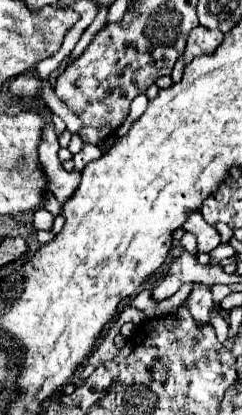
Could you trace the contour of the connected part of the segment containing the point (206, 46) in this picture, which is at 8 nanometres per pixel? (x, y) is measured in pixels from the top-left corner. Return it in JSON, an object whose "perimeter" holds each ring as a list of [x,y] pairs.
{"perimeter":[[[196,26],[190,34],[188,34],[188,44],[184,54],[178,58],[174,70],[172,70],[172,78],[174,82],[178,82],[182,78],[182,70],[188,62],[192,62],[192,58],[202,56],[202,54],[212,54],[218,44],[224,40],[224,34],[220,30],[208,30],[204,26]]]}

